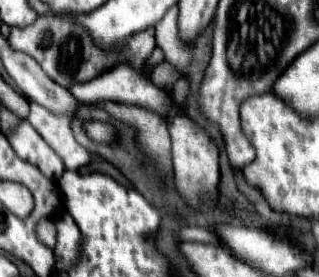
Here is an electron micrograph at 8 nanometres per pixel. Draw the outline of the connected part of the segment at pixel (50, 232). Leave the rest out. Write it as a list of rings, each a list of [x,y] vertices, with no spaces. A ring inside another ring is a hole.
[[[46,219],[46,221],[38,223],[38,239],[42,239],[42,243],[46,243],[48,247],[54,247],[54,243],[56,243],[54,219]]]

